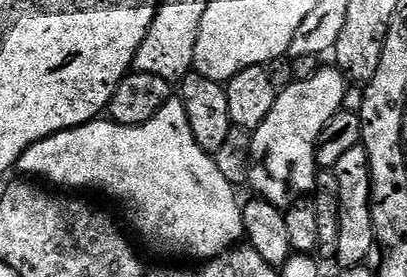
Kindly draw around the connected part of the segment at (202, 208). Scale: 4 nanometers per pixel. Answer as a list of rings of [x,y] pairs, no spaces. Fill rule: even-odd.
[[[179,99],[167,101],[165,107],[161,107],[161,111],[157,111],[157,115],[153,115],[153,119],[149,119],[149,123],[119,125],[110,119],[96,119],[90,121],[88,125],[78,125],[75,129],[66,129],[57,135],[49,135],[45,139],[33,143],[23,152],[17,169],[18,172],[23,172],[20,174],[26,175],[28,178],[38,179],[40,182],[48,181],[48,183],[43,182],[48,186],[64,185],[67,188],[64,190],[67,191],[79,191],[75,189],[100,189],[101,192],[108,193],[111,197],[116,197],[127,208],[127,213],[131,216],[131,221],[135,224],[136,231],[149,244],[160,245],[161,248],[168,249],[171,253],[180,253],[183,257],[203,257],[199,259],[218,257],[220,253],[238,246],[244,240],[243,211],[241,201],[235,198],[235,193],[237,193],[236,186],[231,185],[229,179],[225,179],[225,175],[221,175],[221,171],[217,171],[217,163],[215,162],[214,156],[204,151],[197,143],[197,139],[193,139],[193,131],[189,131],[189,115],[185,115],[185,107],[183,106],[182,100]]]

